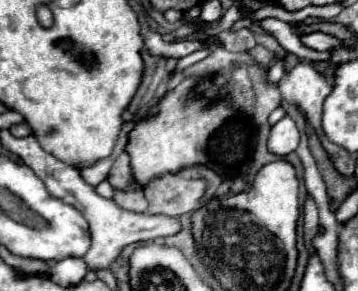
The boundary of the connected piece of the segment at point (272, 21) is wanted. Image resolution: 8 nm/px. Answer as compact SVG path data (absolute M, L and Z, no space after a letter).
M266 18L266 20L260 20L256 22L258 26L262 26L266 32L270 32L278 44L286 50L286 52L292 52L296 54L300 60L312 60L312 62L322 62L322 60L330 60L332 54L336 52L334 48L332 50L324 50L324 52L318 52L318 50L308 50L300 44L300 38L296 34L296 30L282 22L282 20L276 20L276 18Z

